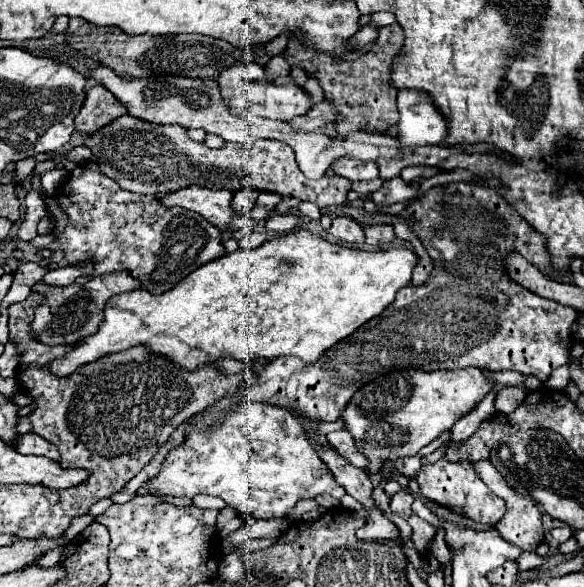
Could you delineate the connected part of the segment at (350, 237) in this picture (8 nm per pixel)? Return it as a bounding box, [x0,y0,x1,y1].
[329,217,365,245]

